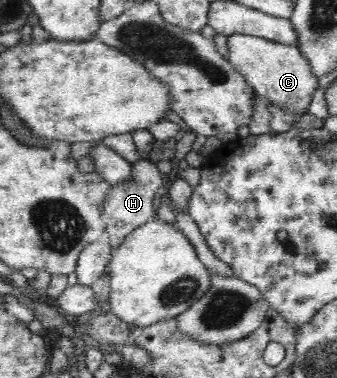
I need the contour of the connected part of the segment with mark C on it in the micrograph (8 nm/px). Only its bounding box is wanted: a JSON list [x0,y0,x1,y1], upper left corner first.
[226,34,319,118]

